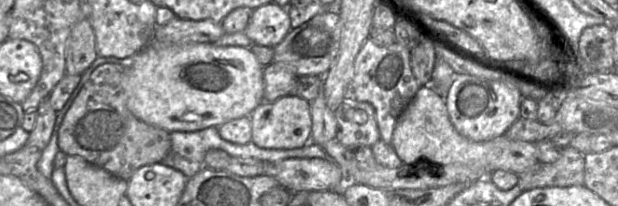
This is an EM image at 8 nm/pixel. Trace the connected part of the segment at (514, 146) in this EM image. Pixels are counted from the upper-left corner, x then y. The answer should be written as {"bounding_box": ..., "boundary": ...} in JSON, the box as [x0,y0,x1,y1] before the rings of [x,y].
{"bounding_box":[391,86,539,175],"boundary":[[[421,86],[402,111],[393,130],[391,146],[404,164],[422,162],[425,164],[419,165],[429,165],[436,170],[452,163],[480,163],[488,168],[489,174],[504,170],[518,175],[539,162],[534,143],[511,140],[504,135],[475,142],[459,134],[449,119],[443,95],[431,86]]]}

